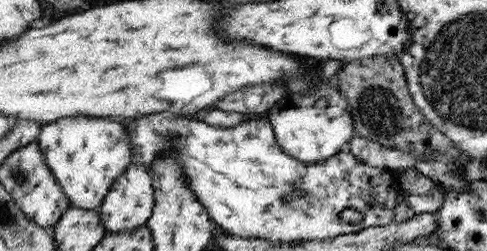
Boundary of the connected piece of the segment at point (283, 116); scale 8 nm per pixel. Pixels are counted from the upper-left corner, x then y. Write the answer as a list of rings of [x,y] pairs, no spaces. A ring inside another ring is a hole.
[[[314,80],[315,89],[298,96],[287,92],[277,104],[264,112],[264,118],[276,130],[281,149],[306,165],[317,164],[336,156],[352,138],[353,116],[348,111],[348,101],[342,97],[334,80]]]

